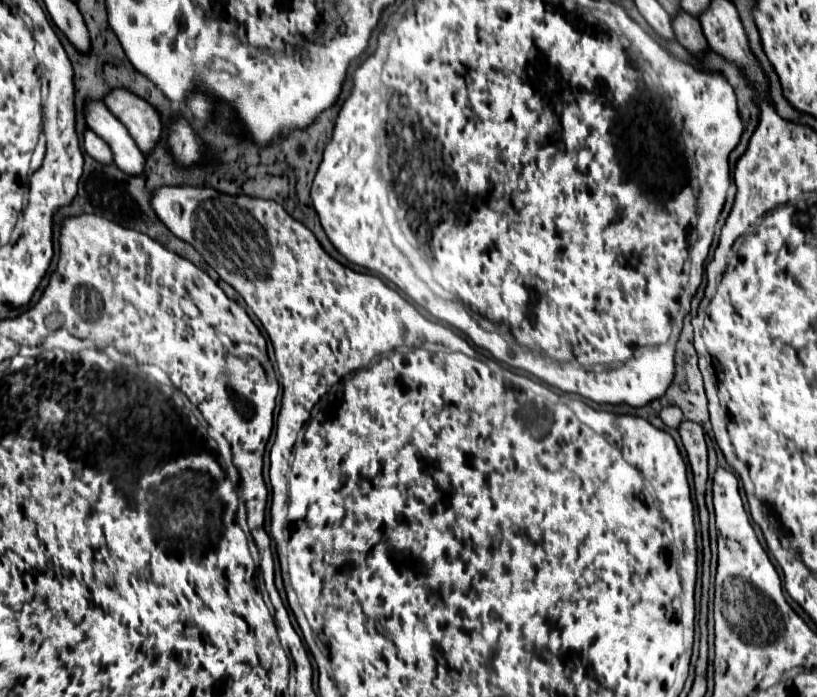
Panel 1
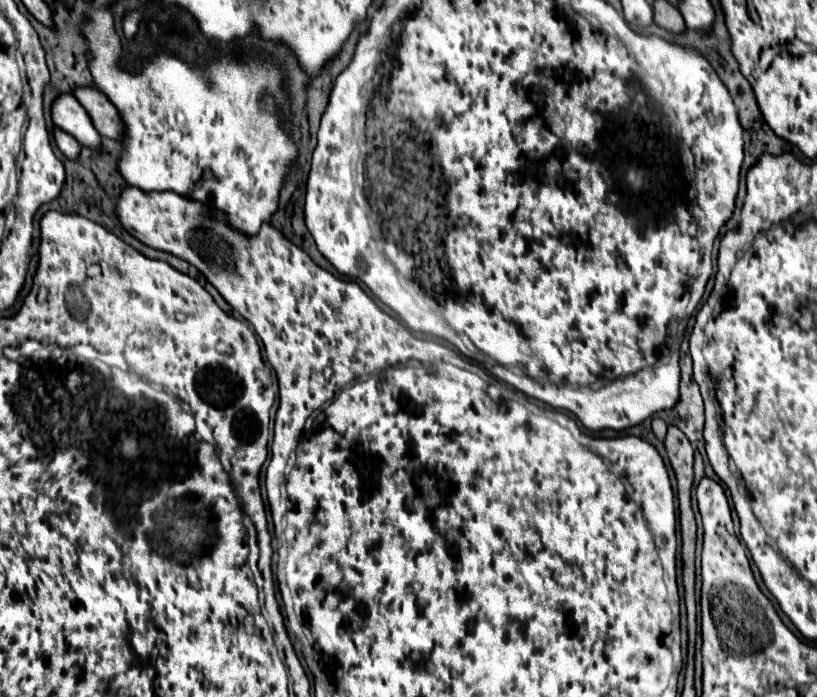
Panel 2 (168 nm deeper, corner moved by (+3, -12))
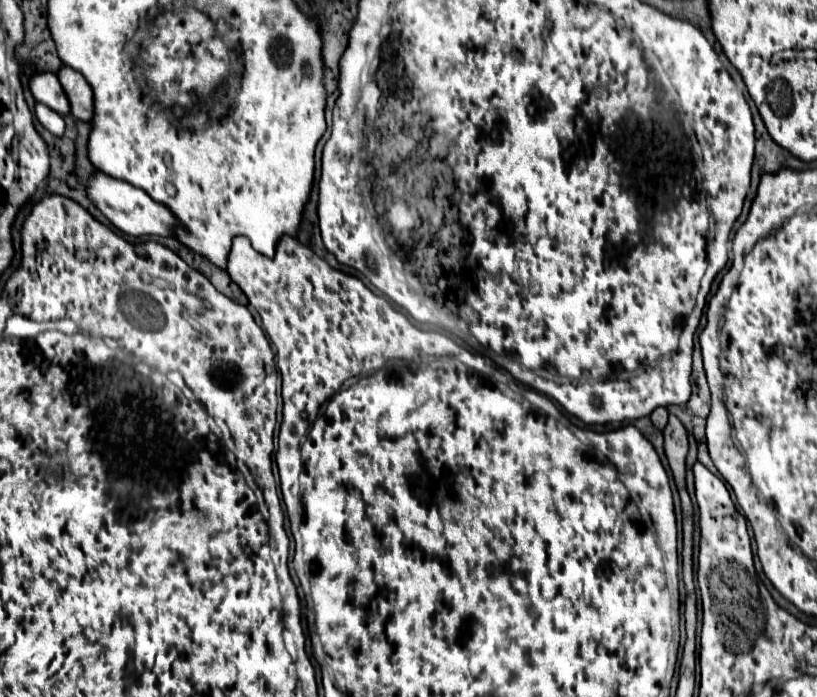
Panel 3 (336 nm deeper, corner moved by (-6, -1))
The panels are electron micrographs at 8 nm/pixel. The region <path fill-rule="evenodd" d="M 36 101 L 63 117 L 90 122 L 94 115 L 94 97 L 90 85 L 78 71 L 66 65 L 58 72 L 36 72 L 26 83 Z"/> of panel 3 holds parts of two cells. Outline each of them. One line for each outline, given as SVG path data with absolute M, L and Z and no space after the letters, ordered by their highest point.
M63 64L55 75L70 103L70 116L90 122L94 115L94 97L84 76Z
M49 71L33 73L26 85L36 101L63 117L70 116L70 103L55 73Z

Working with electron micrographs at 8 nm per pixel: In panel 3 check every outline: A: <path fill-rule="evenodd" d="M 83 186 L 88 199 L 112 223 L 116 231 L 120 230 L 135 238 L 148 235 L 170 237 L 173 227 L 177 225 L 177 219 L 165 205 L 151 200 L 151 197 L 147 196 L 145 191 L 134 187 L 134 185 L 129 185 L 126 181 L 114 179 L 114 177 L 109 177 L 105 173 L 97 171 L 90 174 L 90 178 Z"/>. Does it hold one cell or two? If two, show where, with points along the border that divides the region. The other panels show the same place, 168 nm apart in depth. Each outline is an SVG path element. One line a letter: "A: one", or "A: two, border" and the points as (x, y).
A: one

